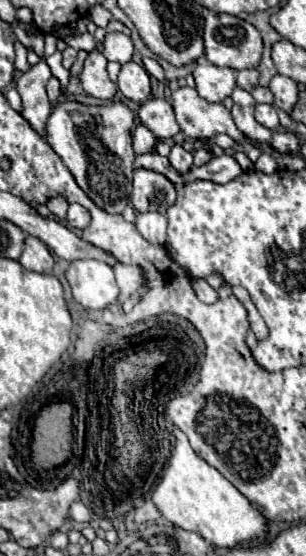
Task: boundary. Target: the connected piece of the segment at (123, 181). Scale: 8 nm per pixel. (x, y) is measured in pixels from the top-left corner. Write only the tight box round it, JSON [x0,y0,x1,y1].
[47,102,135,214]

